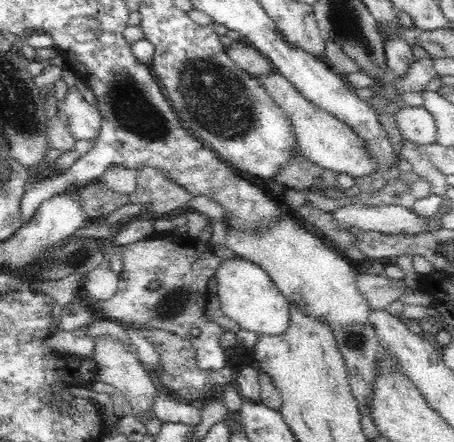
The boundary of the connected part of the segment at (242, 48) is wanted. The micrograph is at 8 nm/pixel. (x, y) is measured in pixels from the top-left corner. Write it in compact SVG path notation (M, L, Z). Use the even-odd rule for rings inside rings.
M235 41L226 48L228 57L234 59L236 65L254 77L269 76L273 64L258 49L246 44L244 41Z

